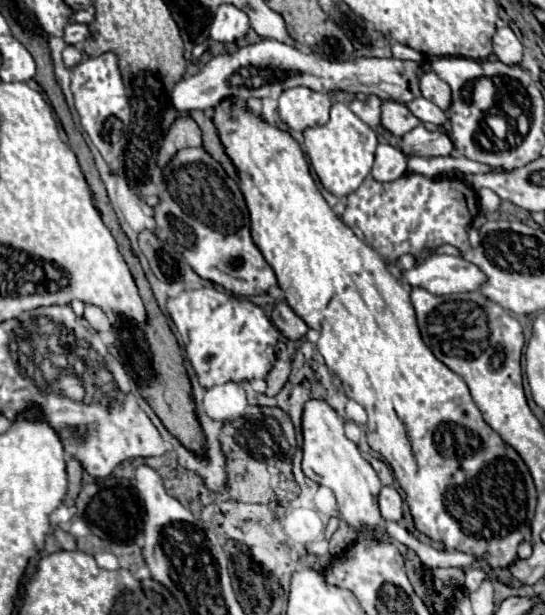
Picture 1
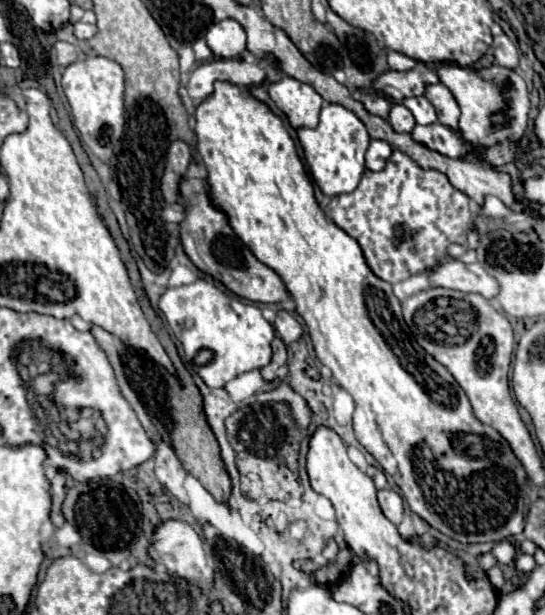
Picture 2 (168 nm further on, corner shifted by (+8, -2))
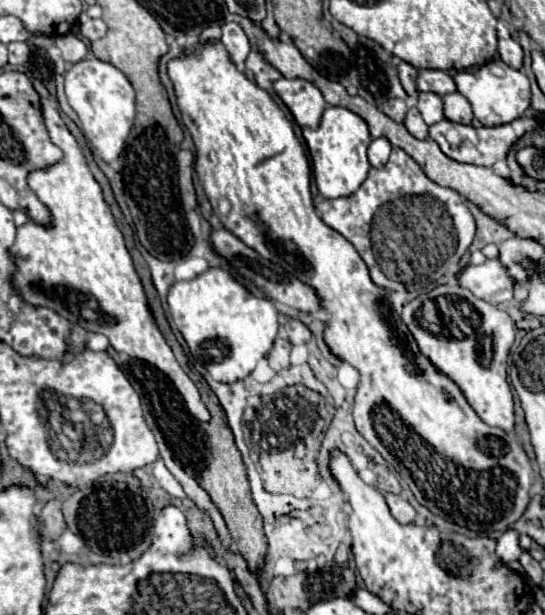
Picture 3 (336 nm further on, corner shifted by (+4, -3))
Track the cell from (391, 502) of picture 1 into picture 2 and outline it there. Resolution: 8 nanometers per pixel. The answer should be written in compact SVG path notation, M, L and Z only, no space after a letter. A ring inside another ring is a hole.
M392 489L378 491L378 503L382 507L382 513L394 525L400 525L402 523L402 517L404 517L404 501L402 501L402 497L396 491L392 491Z

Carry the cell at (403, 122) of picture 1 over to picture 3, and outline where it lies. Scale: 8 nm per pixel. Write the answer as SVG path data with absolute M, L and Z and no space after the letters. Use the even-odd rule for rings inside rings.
M410 108L410 110L408 110L408 114L406 114L406 118L404 118L404 126L406 126L406 130L408 130L414 138L424 140L424 138L428 136L428 126L426 126L426 122L422 120L422 116L418 114L416 108Z

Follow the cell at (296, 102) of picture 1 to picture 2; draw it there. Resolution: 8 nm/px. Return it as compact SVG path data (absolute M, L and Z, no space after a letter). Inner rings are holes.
M286 75L284 79L270 85L268 93L272 101L284 111L292 127L314 129L318 125L318 113L324 99L314 91L312 85Z

